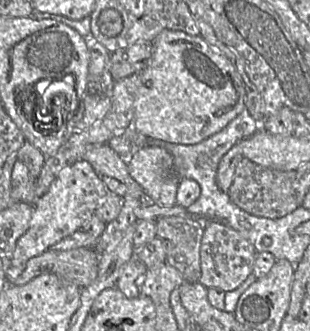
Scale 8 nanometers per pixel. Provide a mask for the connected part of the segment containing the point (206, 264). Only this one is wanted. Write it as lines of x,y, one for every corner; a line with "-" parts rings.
208,222
201,240
199,283
229,292
239,287
252,273
257,256
255,246
236,230
218,222

